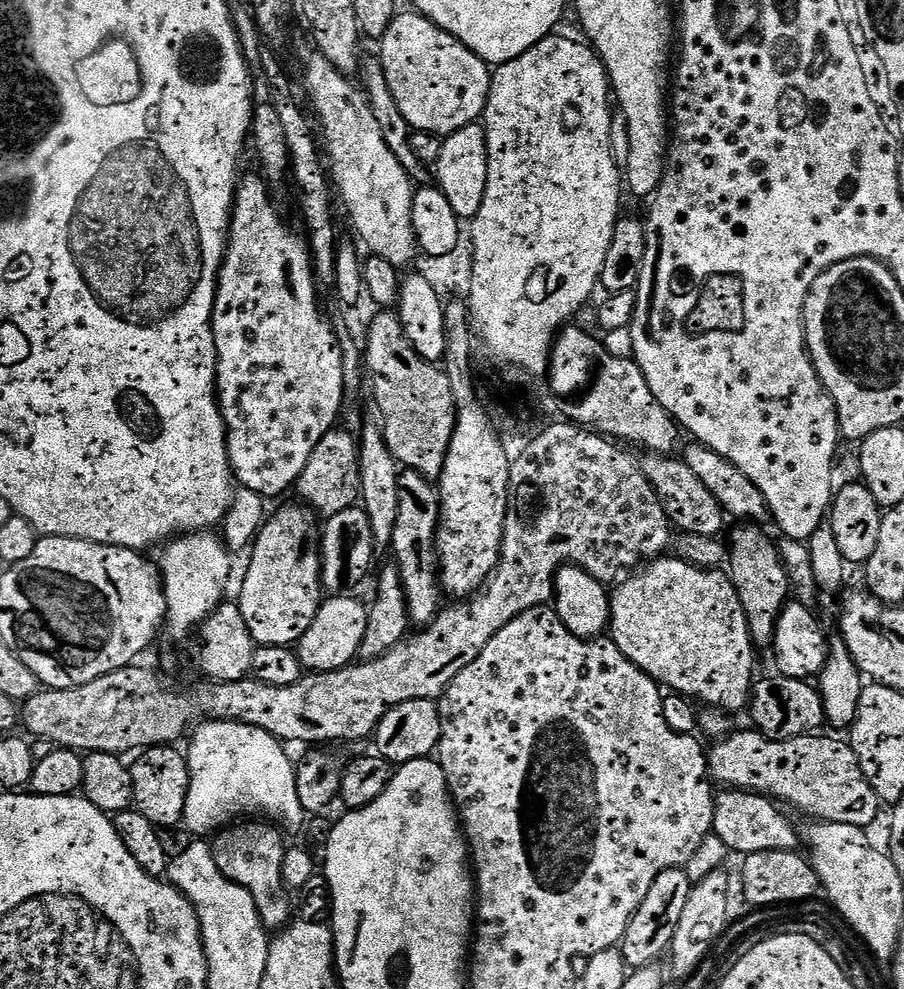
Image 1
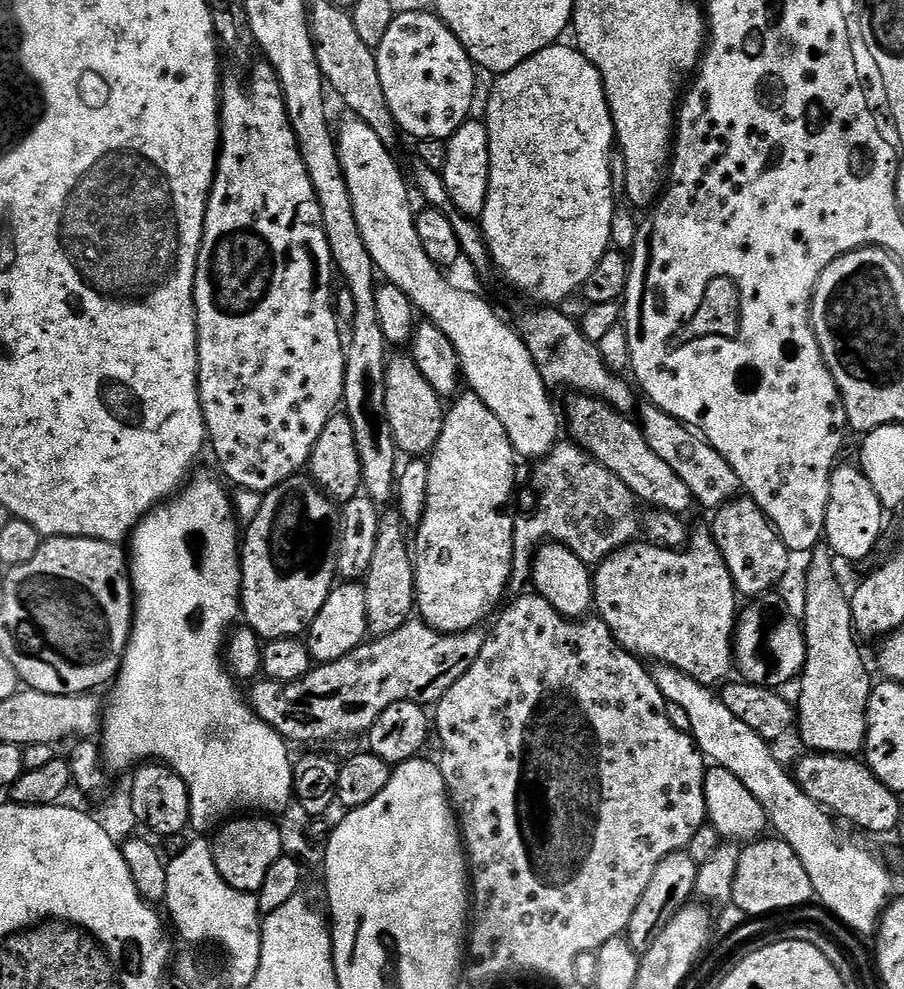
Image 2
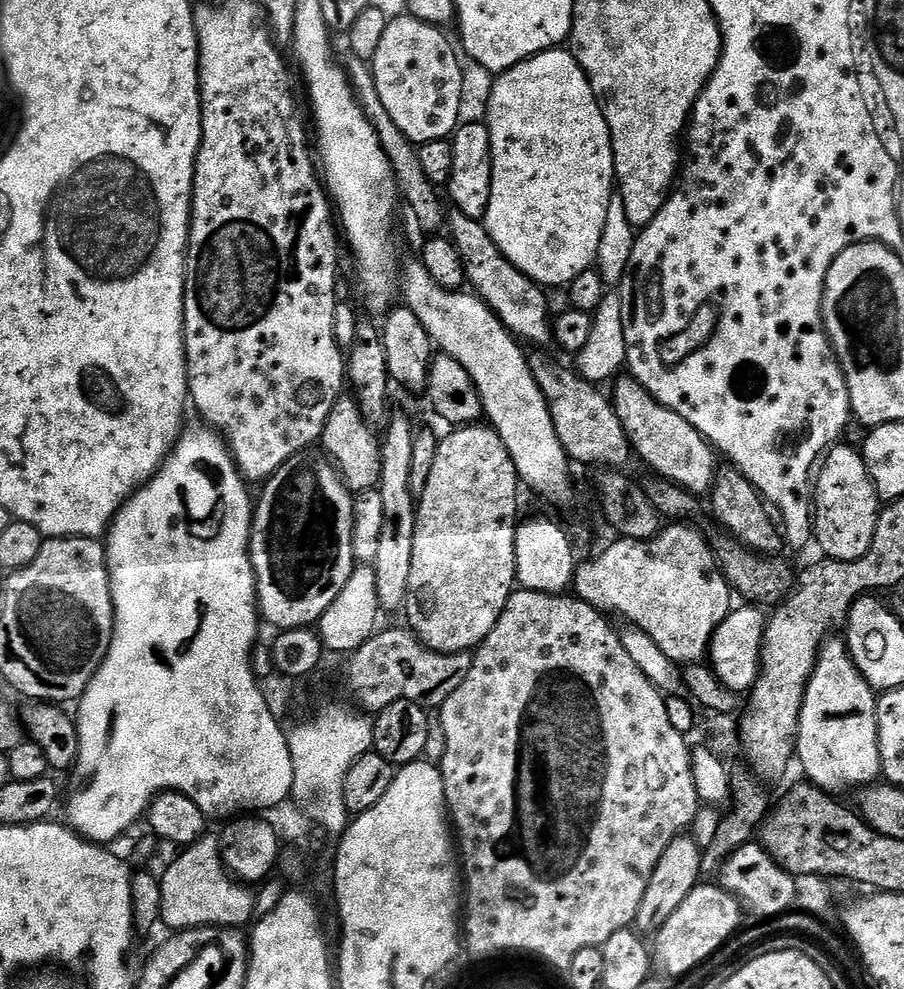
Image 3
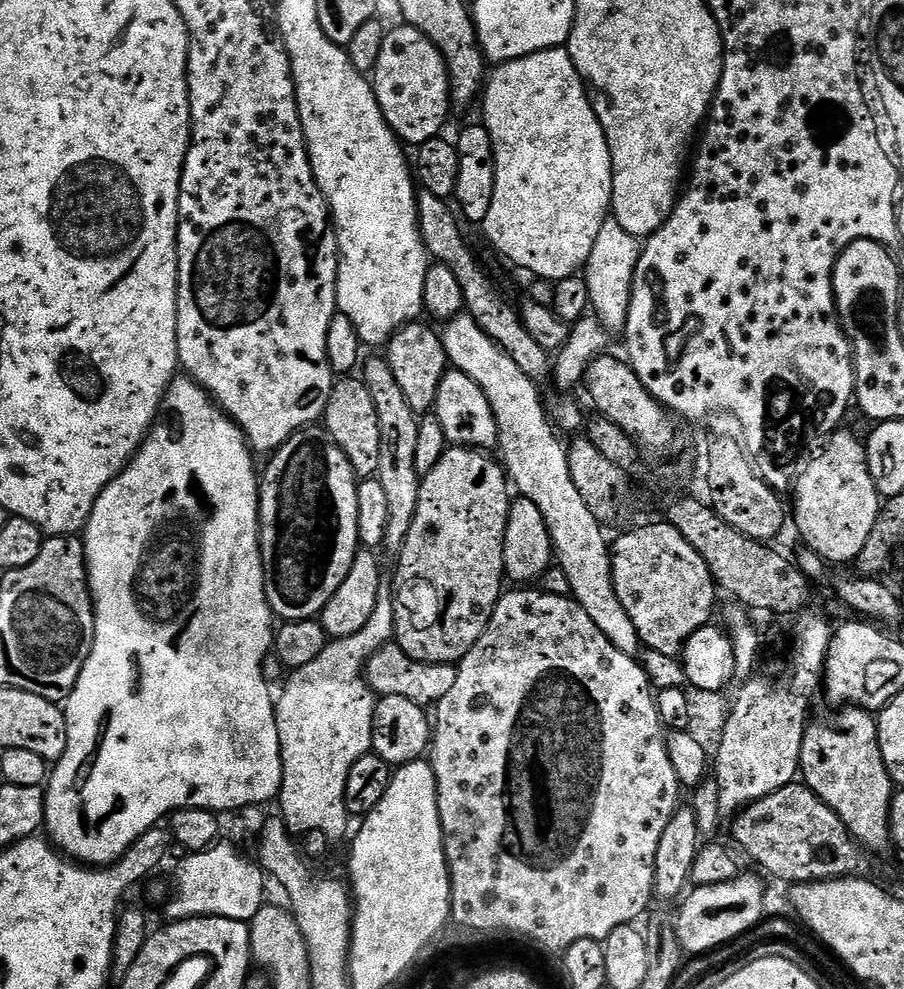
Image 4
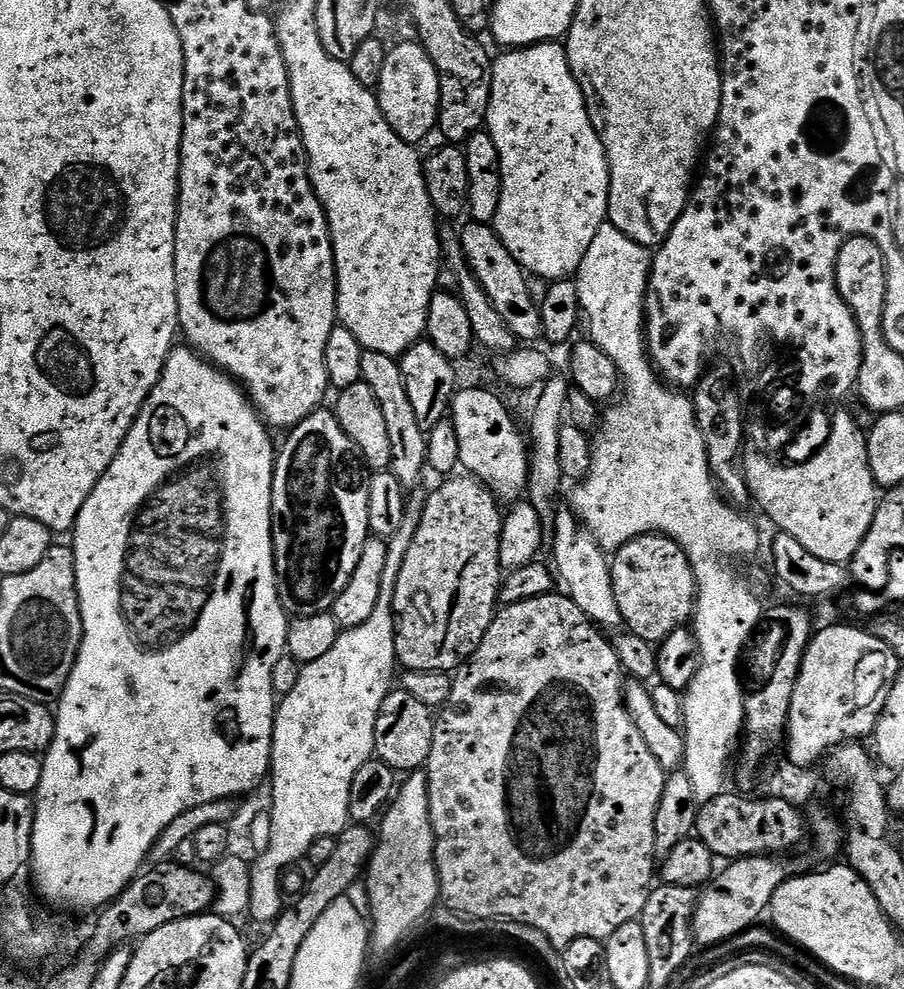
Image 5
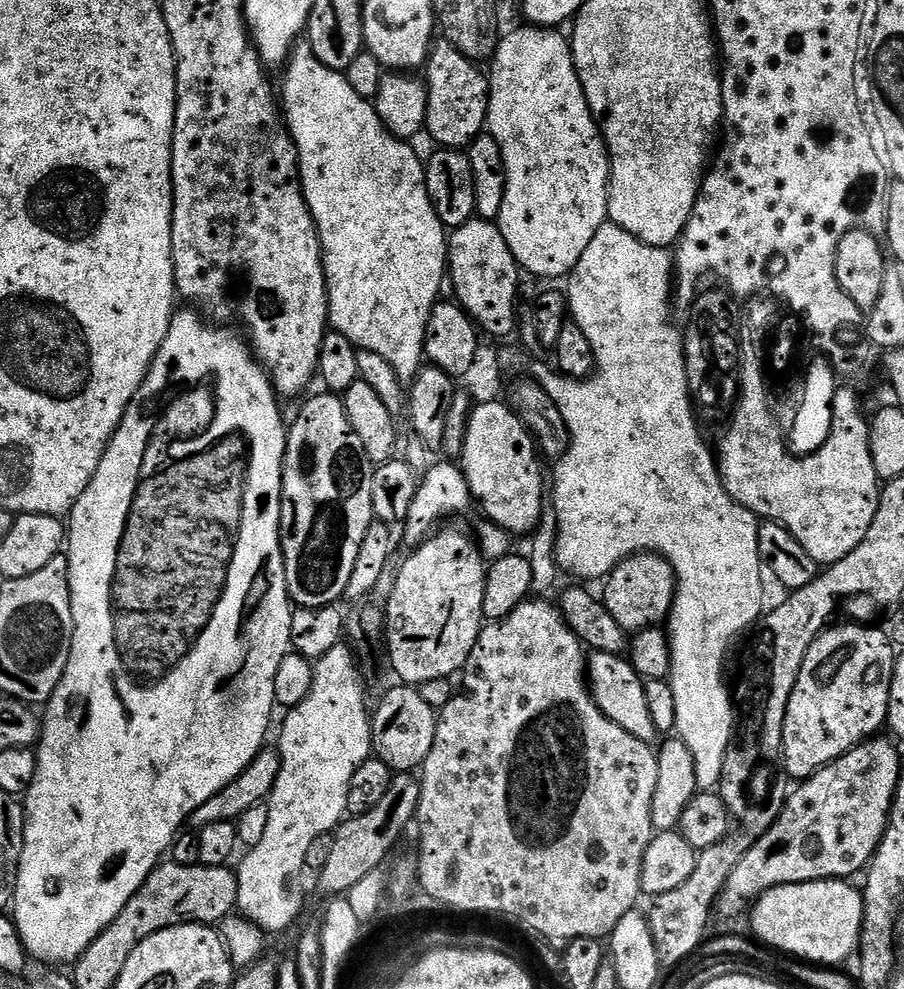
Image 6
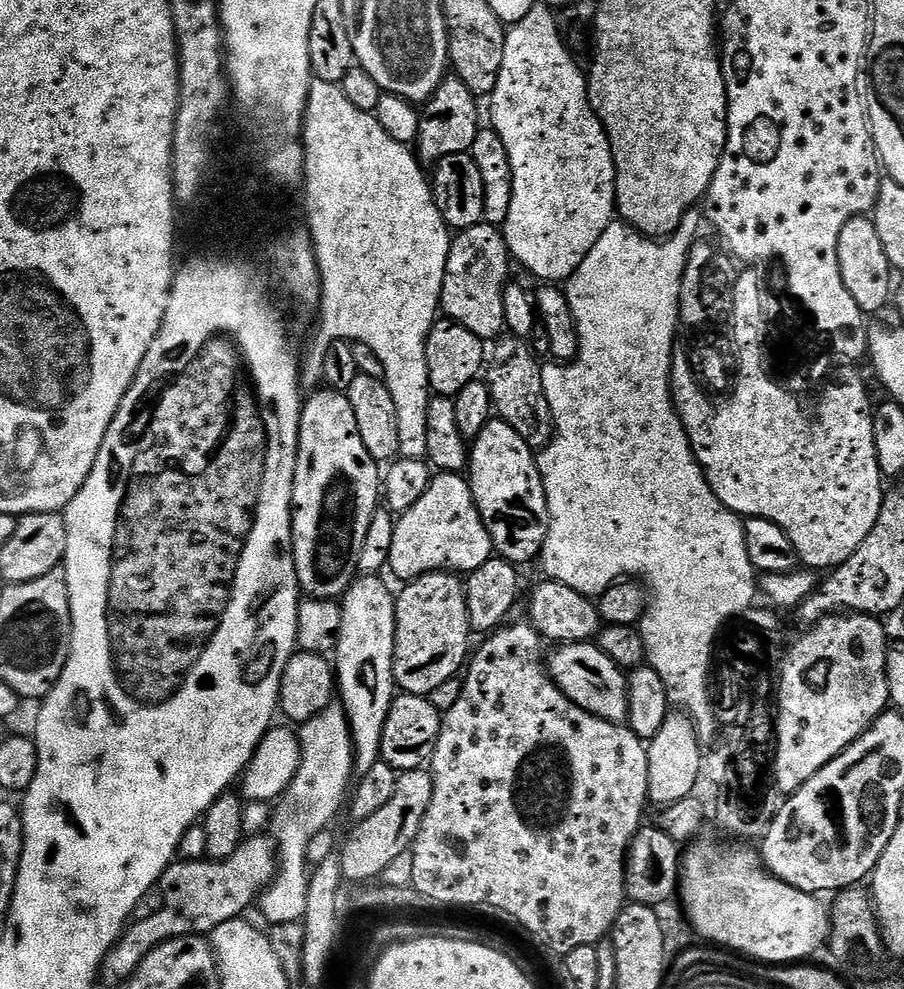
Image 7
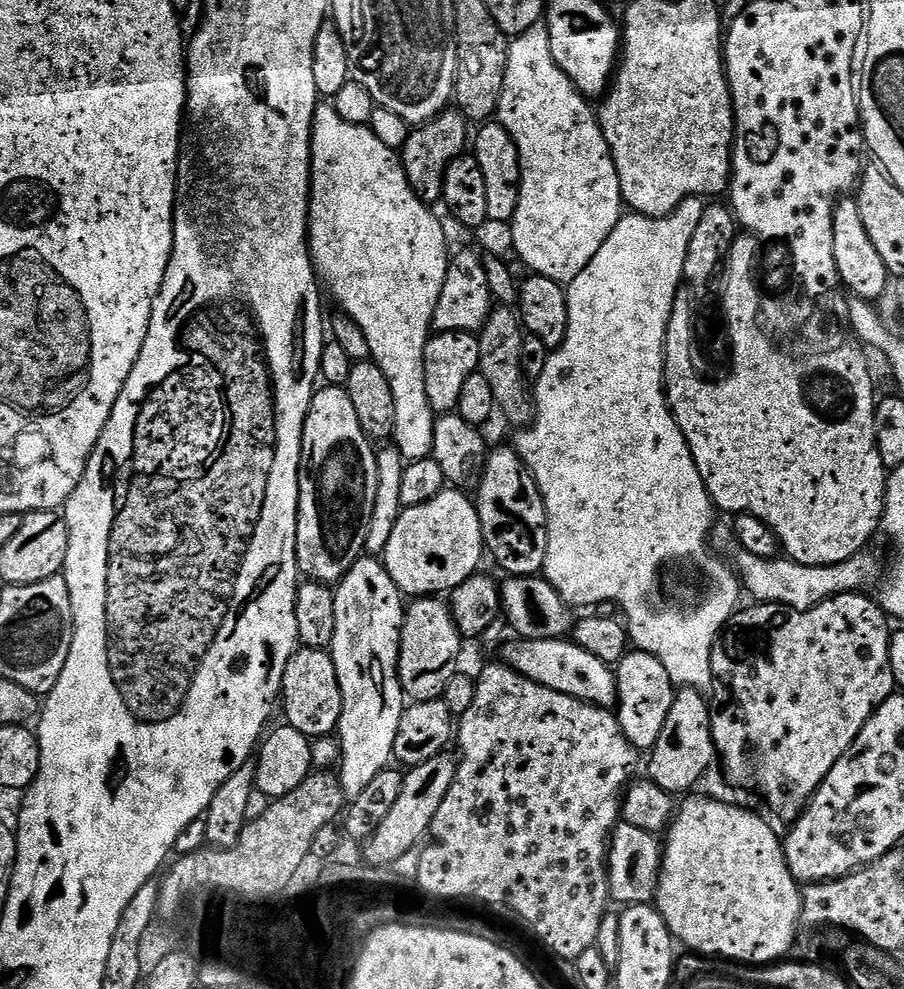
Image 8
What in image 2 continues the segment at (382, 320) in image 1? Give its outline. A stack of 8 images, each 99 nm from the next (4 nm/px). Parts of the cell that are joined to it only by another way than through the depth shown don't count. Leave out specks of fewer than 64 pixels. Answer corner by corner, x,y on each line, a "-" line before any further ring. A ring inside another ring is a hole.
407,351
397,352
400,352
397,356
389,355
386,366
386,418
397,449
405,457
424,458
438,442
438,434
442,434
446,404
434,386
430,386
426,374
418,370
414,358

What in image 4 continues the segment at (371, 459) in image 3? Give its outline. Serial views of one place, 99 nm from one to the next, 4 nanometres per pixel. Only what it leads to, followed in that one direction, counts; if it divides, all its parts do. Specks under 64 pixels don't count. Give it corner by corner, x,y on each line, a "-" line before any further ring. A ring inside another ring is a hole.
349,374
333,383
330,402
326,402
326,410
322,417
322,427
330,434
330,438
334,438
342,454
350,458
350,466
356,471
360,480
370,480
376,476
378,462
382,462
382,430
378,426
378,410
374,406
374,397
370,395
370,390
366,390
363,379

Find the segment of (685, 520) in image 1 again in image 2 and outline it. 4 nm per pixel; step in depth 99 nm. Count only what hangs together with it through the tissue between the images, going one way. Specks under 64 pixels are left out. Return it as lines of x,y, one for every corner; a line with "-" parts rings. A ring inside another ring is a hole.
568,394
564,400
562,416
566,421
566,432
575,443
606,466
635,494
637,501
649,509
661,508
667,512
684,514
694,501
686,482
670,470
664,459
658,458
654,450
650,450
650,442
642,434
639,423
631,415
619,412
617,408
607,404
596,396
587,394
-
565,416
565,417
564,417
-
568,419
568,424
567,420
-
569,432
569,433
568,433

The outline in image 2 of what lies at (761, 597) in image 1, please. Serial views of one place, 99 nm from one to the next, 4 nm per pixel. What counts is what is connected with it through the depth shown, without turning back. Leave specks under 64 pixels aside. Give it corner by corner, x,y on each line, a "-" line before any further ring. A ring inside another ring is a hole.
739,496
717,509
710,531
722,558
732,575
737,593
744,598
760,598
788,572
788,548
780,540
776,529
768,522
761,508
748,496

